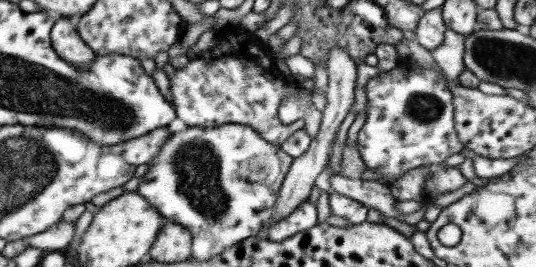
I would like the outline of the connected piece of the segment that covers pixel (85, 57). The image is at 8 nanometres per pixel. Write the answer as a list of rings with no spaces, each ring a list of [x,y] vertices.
[[[59,18],[50,32],[51,44],[65,62],[74,66],[88,66],[95,60],[96,54],[79,36],[76,26],[75,18]]]

